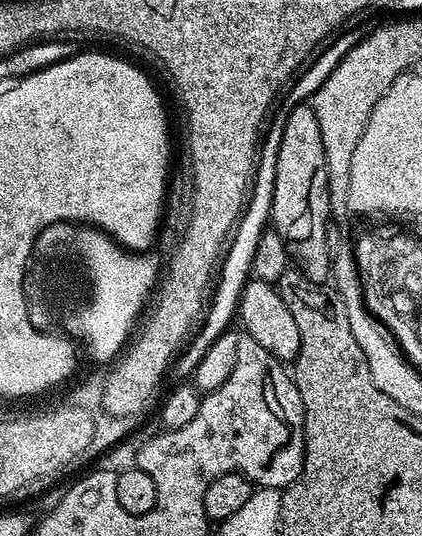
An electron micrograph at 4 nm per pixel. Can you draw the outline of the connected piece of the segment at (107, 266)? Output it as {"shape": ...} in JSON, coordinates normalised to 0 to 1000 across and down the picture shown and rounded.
{"shape":[[[126,414],[88,438],[78,474],[100,483],[175,483],[204,509],[204,535],[180,550],[147,543],[145,528],[128,517],[64,515],[57,528],[62,575],[71,601],[90,616],[116,616],[118,603],[142,601],[145,619],[199,636],[211,666],[227,681],[270,675],[306,638],[341,565],[358,556],[391,496],[386,474],[370,465],[315,472],[273,453],[249,431],[211,418]]]}

